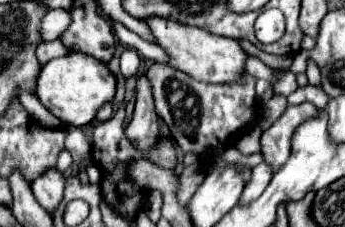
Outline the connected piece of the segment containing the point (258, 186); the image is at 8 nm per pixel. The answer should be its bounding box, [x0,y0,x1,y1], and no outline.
[239,163,271,205]

